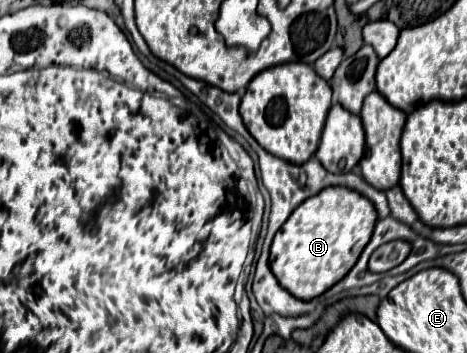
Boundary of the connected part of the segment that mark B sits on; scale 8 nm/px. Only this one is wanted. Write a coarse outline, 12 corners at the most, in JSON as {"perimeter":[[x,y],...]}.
{"perimeter":[[349,188],[297,206],[269,250],[305,302],[337,284],[377,212]]}

